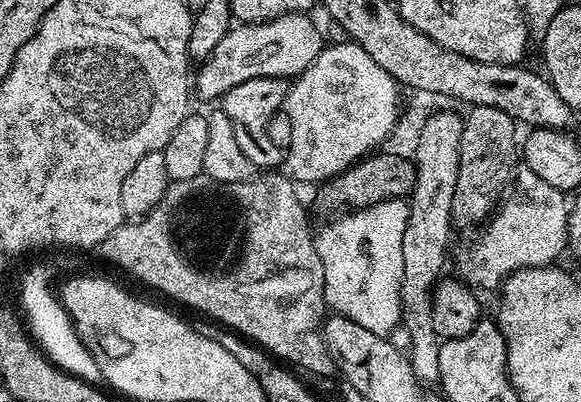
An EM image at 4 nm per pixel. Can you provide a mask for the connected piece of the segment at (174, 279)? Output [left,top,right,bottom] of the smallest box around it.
[98,173,334,375]

